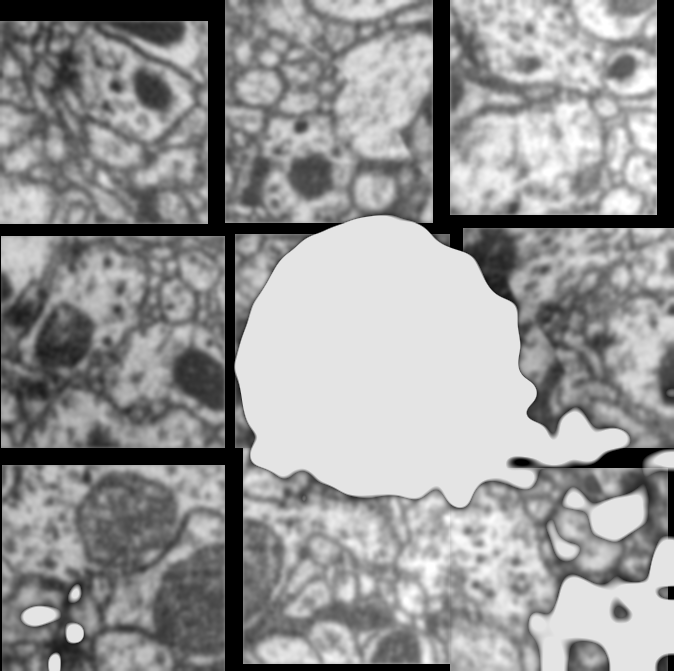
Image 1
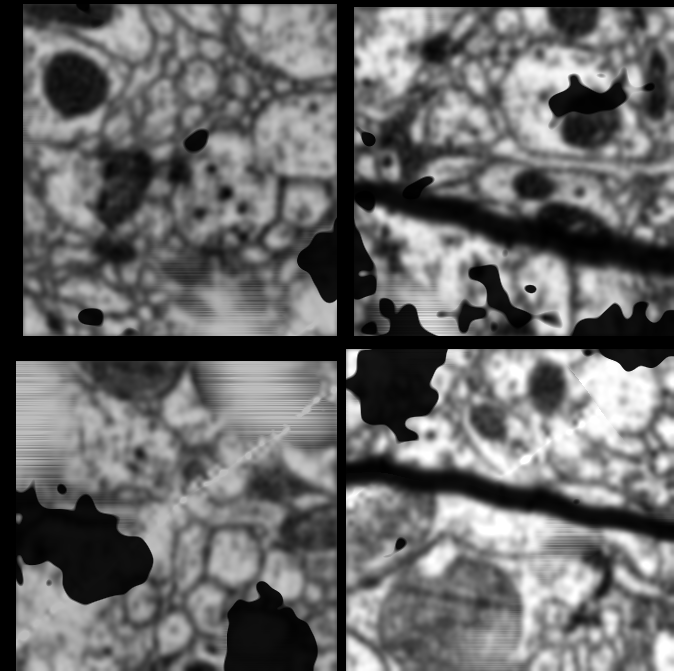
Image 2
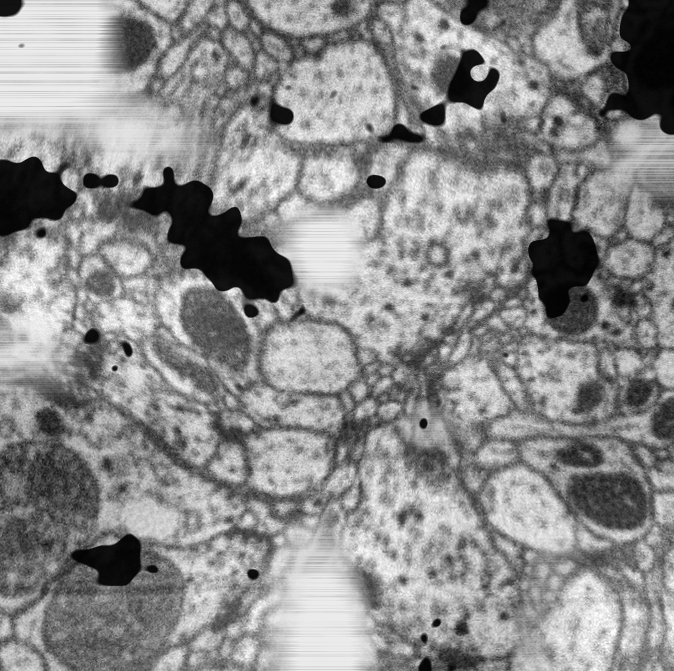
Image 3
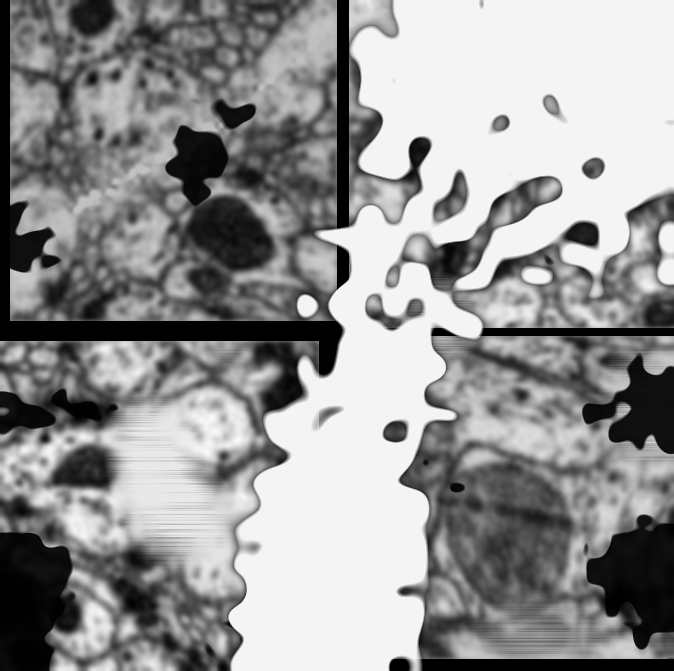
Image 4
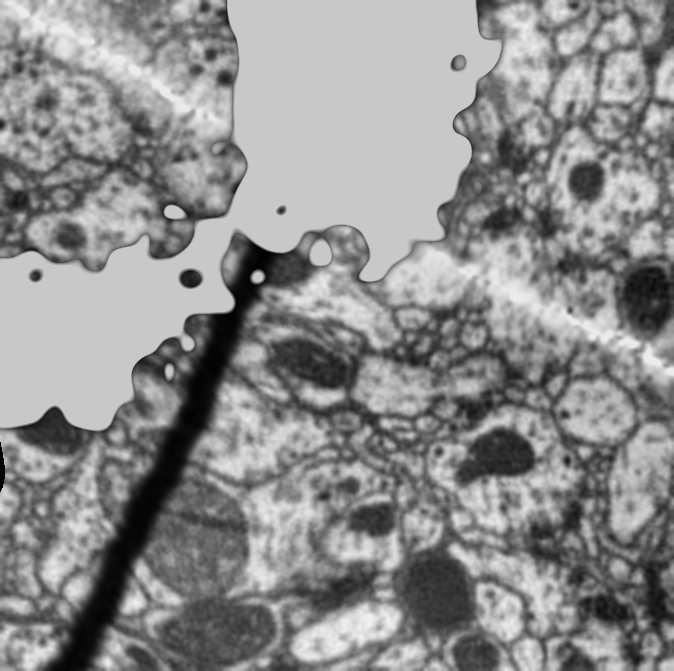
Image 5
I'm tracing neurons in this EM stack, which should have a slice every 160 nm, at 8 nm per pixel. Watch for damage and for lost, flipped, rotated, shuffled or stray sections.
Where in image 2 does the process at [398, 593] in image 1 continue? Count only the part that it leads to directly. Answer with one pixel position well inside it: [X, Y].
[666, 657]

